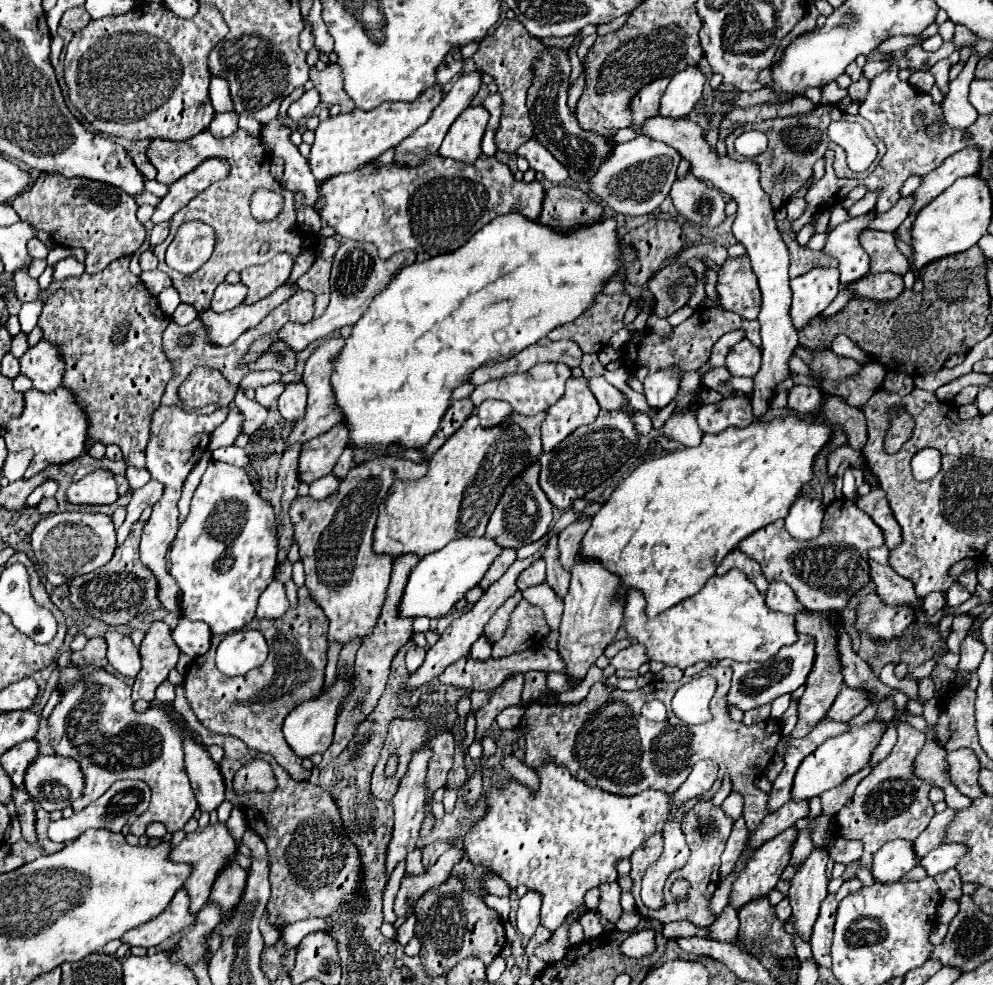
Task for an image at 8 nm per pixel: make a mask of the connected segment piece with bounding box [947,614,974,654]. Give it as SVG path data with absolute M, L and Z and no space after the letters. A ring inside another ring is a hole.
M971 614L957 615L954 617L951 626L952 631L947 638L947 646L951 653L959 654L960 645L968 634L969 628L972 626L973 617Z

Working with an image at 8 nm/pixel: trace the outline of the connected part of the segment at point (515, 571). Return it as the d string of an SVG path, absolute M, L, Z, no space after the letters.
M546 541L542 543L542 547L540 547L532 557L516 559L516 561L510 565L510 569L508 569L508 571L506 571L506 573L504 573L504 575L502 575L494 585L490 585L490 587L488 587L488 591L484 591L484 593L482 593L480 601L478 601L470 611L462 613L460 617L456 617L456 619L448 625L448 629L440 635L438 643L430 647L430 651L428 651L426 661L422 663L422 667L420 667L416 673L412 673L412 675L410 675L410 679L408 679L408 689L420 687L422 683L426 683L426 681L430 681L430 679L438 677L438 675L440 675L448 665L452 665L454 661L458 661L460 657L466 657L466 655L470 653L472 643L474 643L478 637L482 637L482 635L484 635L484 625L490 621L490 617L496 613L496 609L498 609L498 607L502 607L502 605L504 605L504 601L506 601L506 599L510 599L510 597L518 591L518 587L516 587L516 579L518 579L518 575L520 575L528 565L532 565L532 563L534 563L534 559L542 559L544 551L546 551Z

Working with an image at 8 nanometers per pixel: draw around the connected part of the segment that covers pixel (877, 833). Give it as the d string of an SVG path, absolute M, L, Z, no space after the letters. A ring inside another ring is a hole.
M910 723L898 725L898 743L892 753L880 761L870 775L866 775L856 787L852 799L836 813L838 835L848 839L860 839L864 843L864 855L858 861L846 865L842 879L856 877L858 869L872 869L874 853L892 839L916 839L934 817L934 805L928 799L928 791L932 789L932 781L920 779L914 775L914 761L926 743L926 735L914 729Z

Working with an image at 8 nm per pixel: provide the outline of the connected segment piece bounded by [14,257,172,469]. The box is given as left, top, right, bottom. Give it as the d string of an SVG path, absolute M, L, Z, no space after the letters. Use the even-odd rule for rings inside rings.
M122 257L118 261L112 261L104 271L96 275L84 273L80 277L54 281L46 291L40 291L38 281L30 279L26 271L16 271L14 281L16 281L16 295L22 303L34 299L46 301L38 325L44 331L44 339L60 345L60 351L66 361L66 373L62 385L76 393L76 397L82 401L88 413L88 421L90 421L88 447L94 441L102 441L106 445L116 443L122 449L124 461L128 465L142 469L152 413L158 409L164 387L172 379L172 369L166 367L170 365L170 361L162 349L162 333L168 327L170 317L162 313L162 309L158 307L158 299L148 293L140 277L130 273L128 263L130 257ZM112 365L124 365L124 367L120 367L112 377Z

